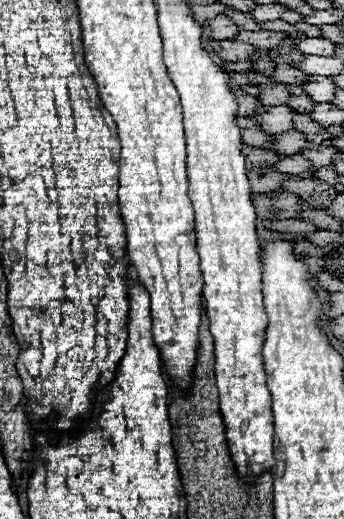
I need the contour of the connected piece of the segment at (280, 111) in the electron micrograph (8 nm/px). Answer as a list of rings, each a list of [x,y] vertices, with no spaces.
[[[283,104],[283,106],[267,106],[267,108],[259,110],[259,114],[255,114],[255,120],[263,126],[265,132],[281,134],[281,132],[295,128],[293,116],[295,116],[295,112],[291,112],[291,108],[287,108],[287,104]]]

